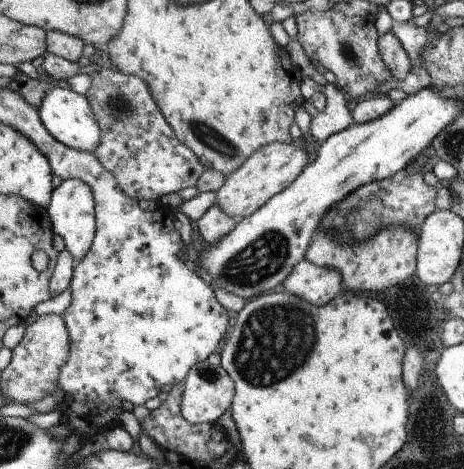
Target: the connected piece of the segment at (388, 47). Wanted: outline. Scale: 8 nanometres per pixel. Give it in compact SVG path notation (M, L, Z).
M389 31L379 37L377 45L380 58L391 77L399 81L406 79L413 66L400 41Z

